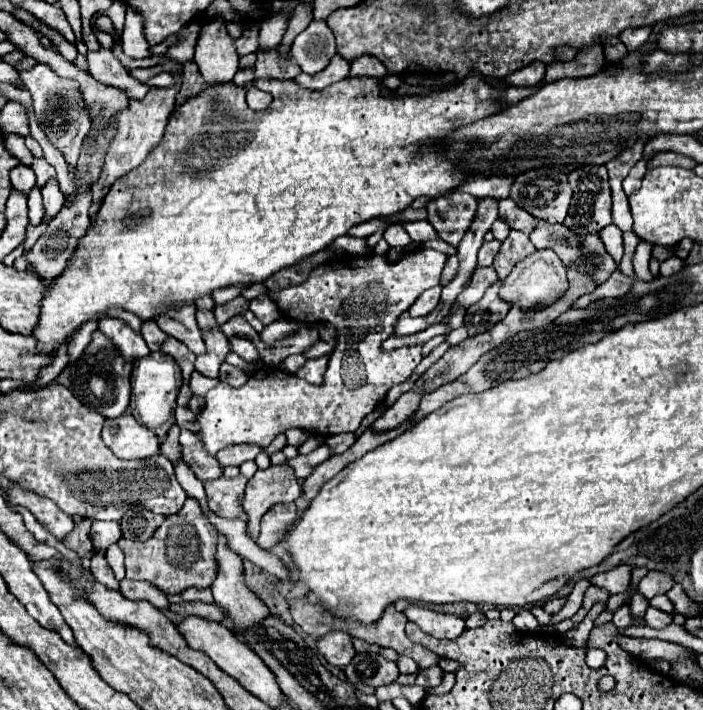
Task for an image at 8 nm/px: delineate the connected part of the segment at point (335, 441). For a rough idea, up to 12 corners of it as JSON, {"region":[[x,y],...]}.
{"region":[[334,434],[326,444],[334,454],[342,454],[356,442],[356,434]]}

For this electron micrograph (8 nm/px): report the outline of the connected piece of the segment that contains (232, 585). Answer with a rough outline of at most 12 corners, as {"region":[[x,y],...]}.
{"region":[[218,540],[214,602],[242,638],[270,616],[242,578],[242,558]]}

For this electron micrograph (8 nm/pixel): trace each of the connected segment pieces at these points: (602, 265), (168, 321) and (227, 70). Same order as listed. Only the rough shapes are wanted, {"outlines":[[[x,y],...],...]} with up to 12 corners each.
{"outlines":[[[538,220],[530,240],[602,284],[618,268],[598,234]],[[184,304],[156,318],[170,336],[196,356],[206,344],[196,305]],[[210,20],[194,62],[208,84],[238,72],[234,40],[224,20]]]}

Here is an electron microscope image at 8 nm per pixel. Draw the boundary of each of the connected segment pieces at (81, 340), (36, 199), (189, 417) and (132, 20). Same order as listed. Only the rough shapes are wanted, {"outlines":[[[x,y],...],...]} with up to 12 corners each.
{"outlines":[[[90,320],[68,344],[70,364],[82,356],[98,330],[98,320]],[[36,186],[28,196],[30,226],[38,226],[44,218],[44,202]],[[176,408],[176,424],[198,434],[196,414],[190,408]],[[128,8],[122,48],[130,58],[150,58],[144,18]]]}

